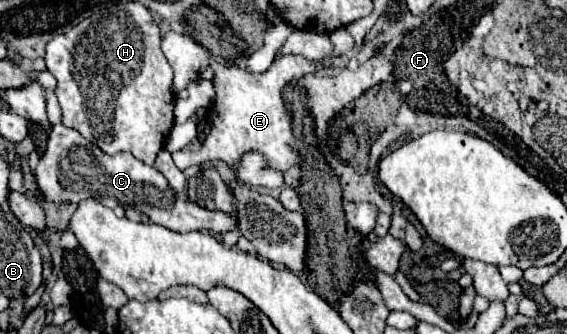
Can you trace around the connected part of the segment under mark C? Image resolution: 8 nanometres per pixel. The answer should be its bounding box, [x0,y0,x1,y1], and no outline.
[35,123,237,233]

